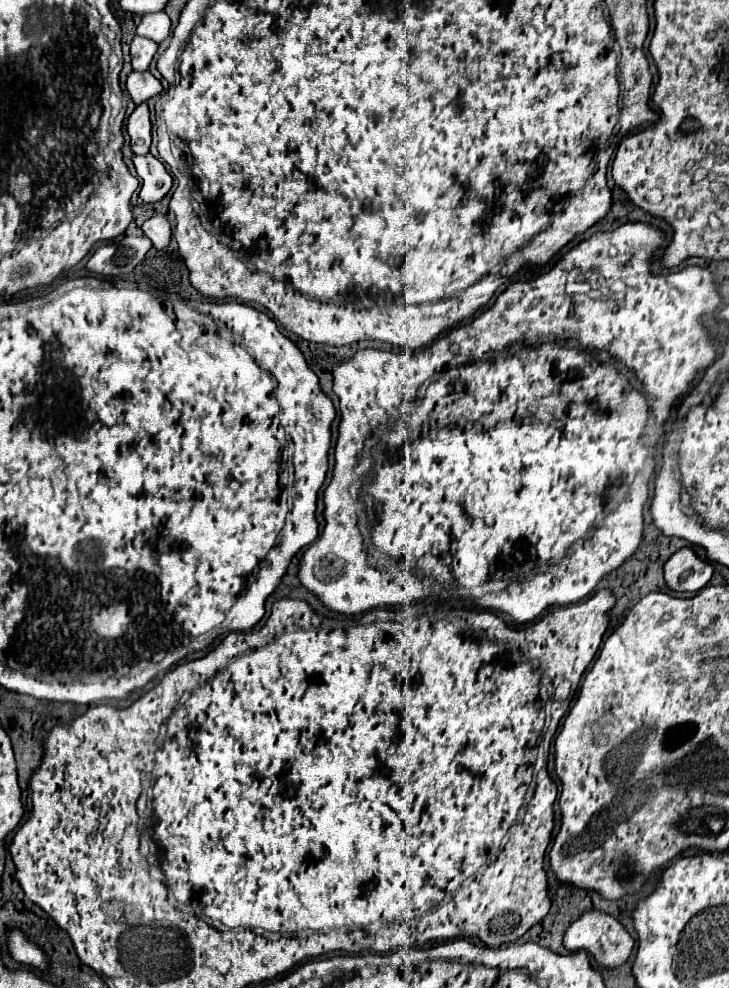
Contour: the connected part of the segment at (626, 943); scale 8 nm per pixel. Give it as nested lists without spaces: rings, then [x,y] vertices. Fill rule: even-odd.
[[[584,911],[566,931],[564,945],[568,951],[586,951],[596,959],[598,965],[612,969],[612,967],[624,965],[630,959],[634,949],[634,939],[626,931],[626,927],[612,915],[604,911]]]

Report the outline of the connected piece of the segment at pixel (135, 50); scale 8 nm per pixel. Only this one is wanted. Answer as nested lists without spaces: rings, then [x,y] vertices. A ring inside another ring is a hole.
[[[134,37],[132,41],[132,47],[130,47],[130,57],[132,57],[132,67],[136,71],[148,71],[150,67],[150,61],[156,53],[158,45],[150,39],[144,39],[144,37]]]

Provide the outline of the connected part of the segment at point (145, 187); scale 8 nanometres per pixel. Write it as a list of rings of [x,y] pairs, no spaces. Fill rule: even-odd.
[[[134,155],[132,157],[134,167],[138,177],[142,179],[142,189],[140,189],[140,199],[144,203],[158,203],[164,199],[164,195],[170,191],[172,187],[172,177],[166,171],[166,167],[148,155]]]

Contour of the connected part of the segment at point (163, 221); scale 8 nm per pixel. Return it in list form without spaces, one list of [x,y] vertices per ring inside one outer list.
[[[154,215],[142,225],[142,229],[144,229],[144,235],[152,241],[156,249],[164,249],[172,241],[172,227],[164,215]]]

